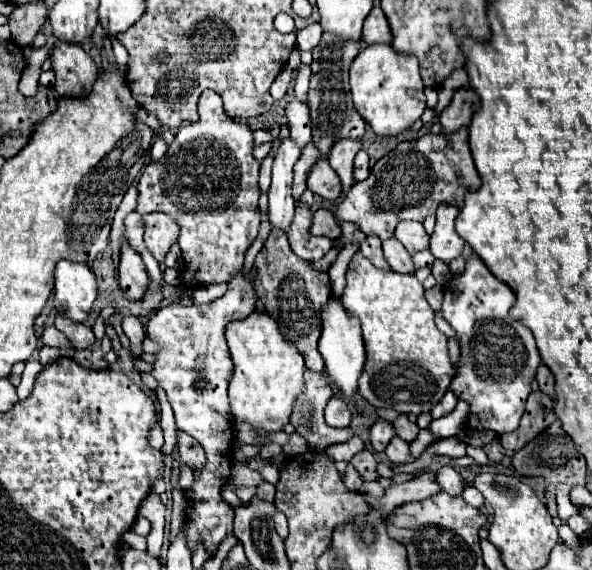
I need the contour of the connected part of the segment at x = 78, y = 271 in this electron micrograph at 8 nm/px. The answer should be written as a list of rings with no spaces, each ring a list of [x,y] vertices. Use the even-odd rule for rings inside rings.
[[[58,261],[54,277],[54,307],[58,313],[72,321],[84,321],[96,299],[96,279],[90,267],[86,263]]]

